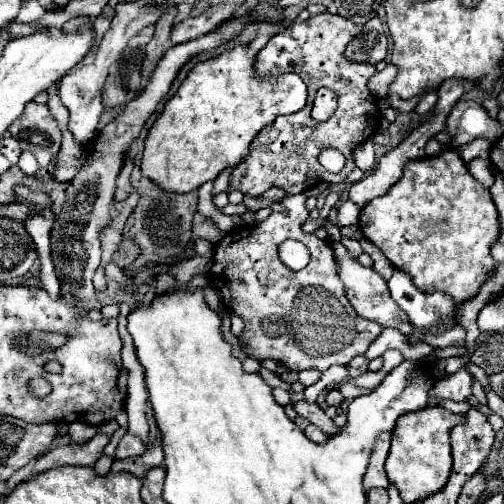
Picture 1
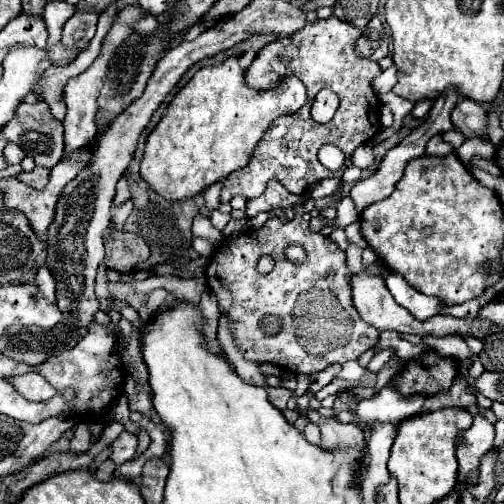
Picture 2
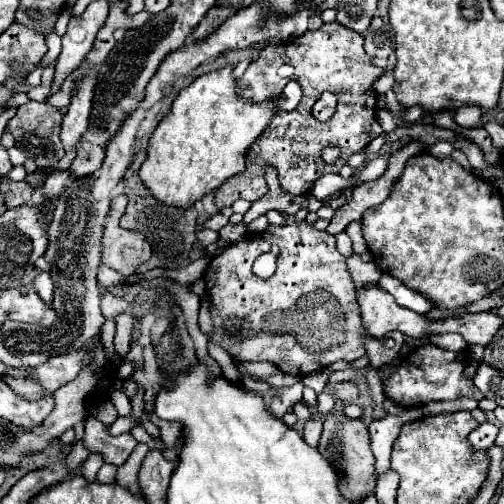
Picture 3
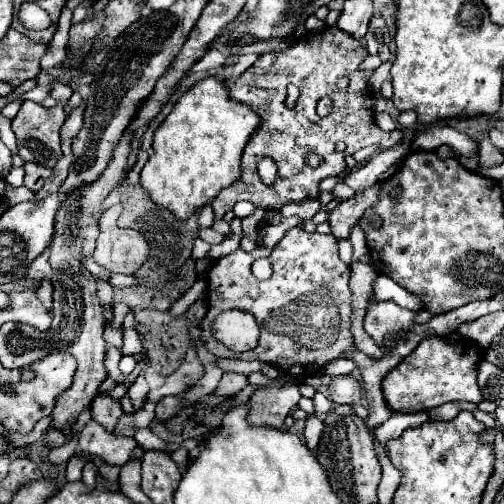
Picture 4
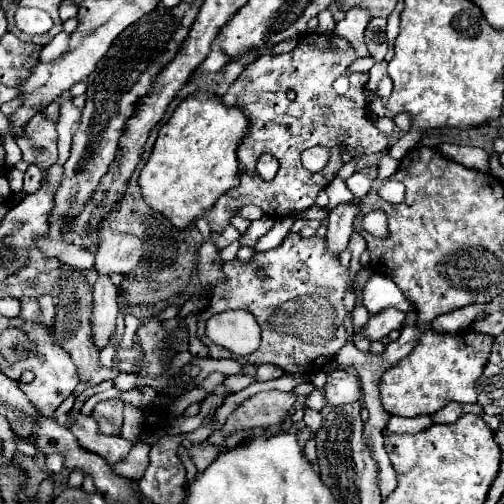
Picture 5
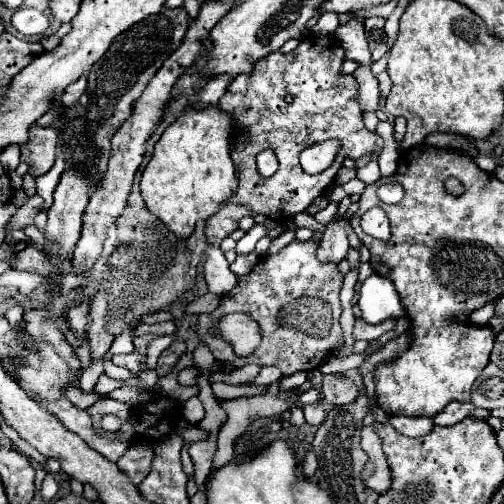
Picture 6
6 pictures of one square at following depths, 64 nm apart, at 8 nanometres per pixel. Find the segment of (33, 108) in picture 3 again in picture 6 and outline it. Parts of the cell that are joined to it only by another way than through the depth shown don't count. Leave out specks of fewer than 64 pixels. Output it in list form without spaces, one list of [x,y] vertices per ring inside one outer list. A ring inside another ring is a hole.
[[[32,124],[28,130],[28,142],[20,146],[22,162],[30,164],[30,172],[34,176],[42,176],[54,166],[56,146],[58,146],[58,132],[52,126],[40,128]]]

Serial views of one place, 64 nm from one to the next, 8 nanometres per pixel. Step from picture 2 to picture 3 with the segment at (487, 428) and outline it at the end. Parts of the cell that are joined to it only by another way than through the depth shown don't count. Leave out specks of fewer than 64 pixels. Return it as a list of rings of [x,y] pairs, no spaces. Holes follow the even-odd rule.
[[[484,422],[484,424],[478,424],[478,428],[468,434],[468,442],[476,452],[480,452],[480,450],[492,448],[496,436],[498,436],[498,428],[490,422]]]

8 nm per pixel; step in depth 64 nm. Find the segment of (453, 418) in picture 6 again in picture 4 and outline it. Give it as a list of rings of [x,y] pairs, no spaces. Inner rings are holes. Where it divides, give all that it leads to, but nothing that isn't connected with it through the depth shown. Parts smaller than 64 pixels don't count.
[[[446,402],[442,406],[428,410],[428,416],[430,416],[430,420],[450,420],[462,410],[472,412],[472,410],[476,410],[476,404],[472,404],[472,402]]]

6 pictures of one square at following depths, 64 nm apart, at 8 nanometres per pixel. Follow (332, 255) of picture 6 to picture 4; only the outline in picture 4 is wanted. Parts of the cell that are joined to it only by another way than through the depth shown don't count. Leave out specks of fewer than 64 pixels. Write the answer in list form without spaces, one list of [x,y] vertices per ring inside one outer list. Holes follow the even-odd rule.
[[[382,182],[358,192],[354,198],[344,200],[342,204],[338,204],[332,212],[330,212],[330,232],[336,238],[346,238],[350,234],[350,228],[354,224],[358,224],[358,220],[362,218],[362,214],[378,202],[380,198],[380,190],[382,190]]]

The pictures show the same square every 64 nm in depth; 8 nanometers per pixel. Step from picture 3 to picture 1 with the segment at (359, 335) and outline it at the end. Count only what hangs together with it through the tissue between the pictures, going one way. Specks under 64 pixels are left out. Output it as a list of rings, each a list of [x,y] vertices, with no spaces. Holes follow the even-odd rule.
[[[306,194],[286,196],[282,200],[286,214],[272,212],[256,226],[242,228],[252,232],[228,232],[214,248],[214,266],[208,274],[210,284],[220,290],[226,308],[244,320],[242,340],[248,356],[256,360],[278,360],[290,370],[328,370],[332,364],[348,366],[348,362],[368,350],[382,326],[360,318],[348,304],[344,286],[336,276],[332,248],[314,234],[302,232],[308,216]],[[284,240],[300,240],[310,250],[310,262],[304,270],[292,272],[278,260],[278,244]]]

